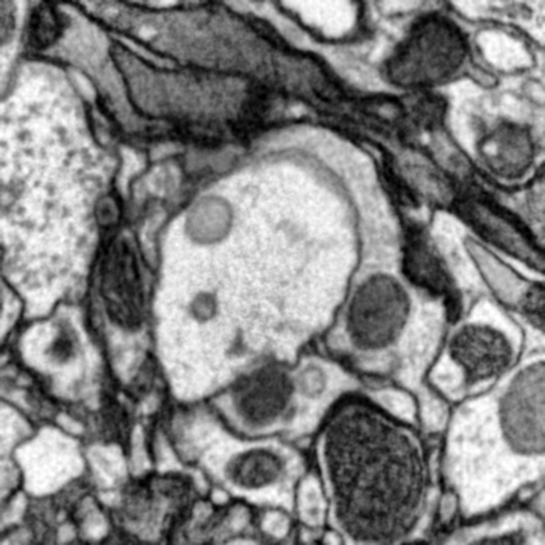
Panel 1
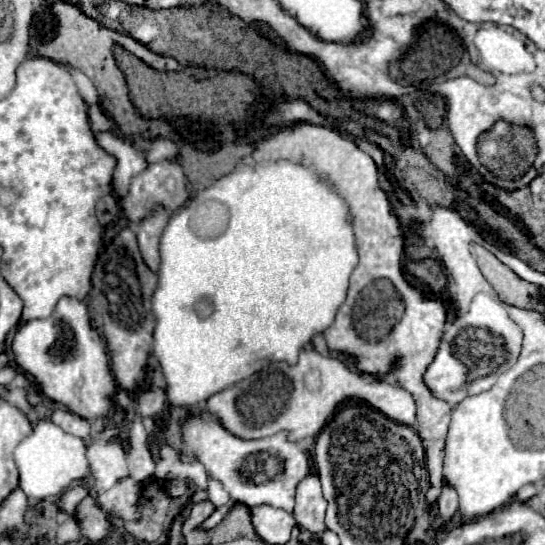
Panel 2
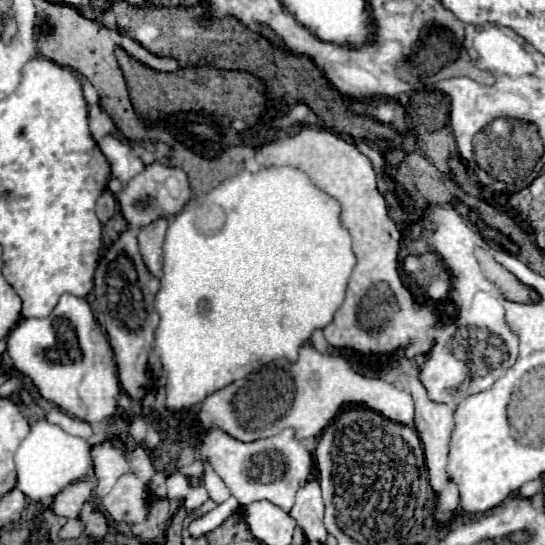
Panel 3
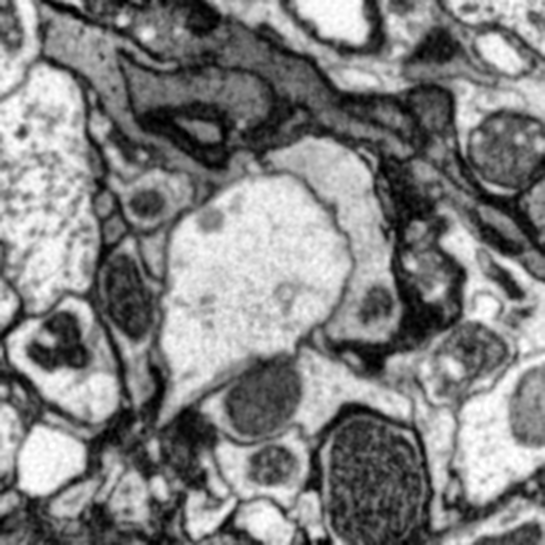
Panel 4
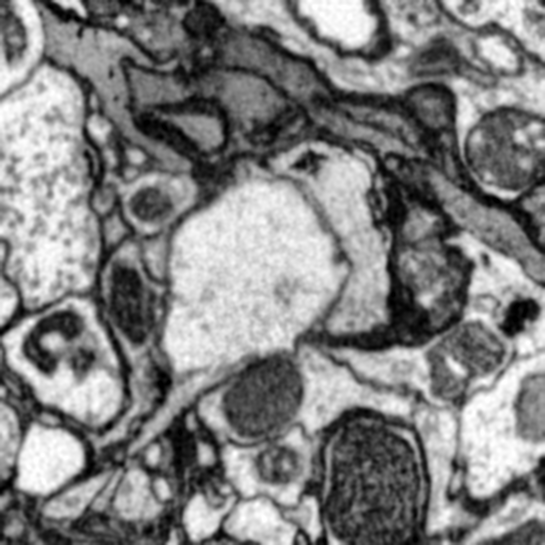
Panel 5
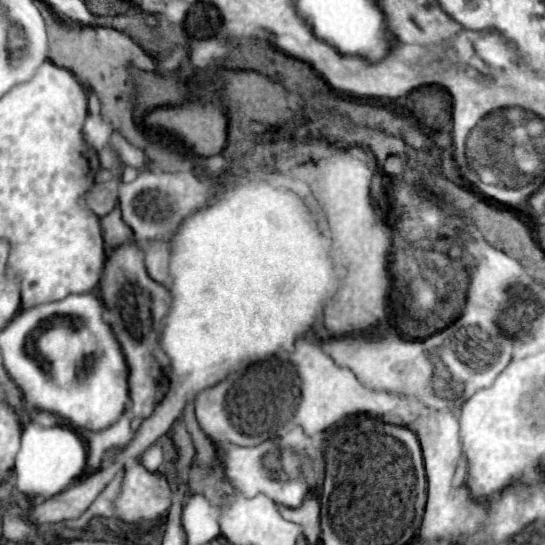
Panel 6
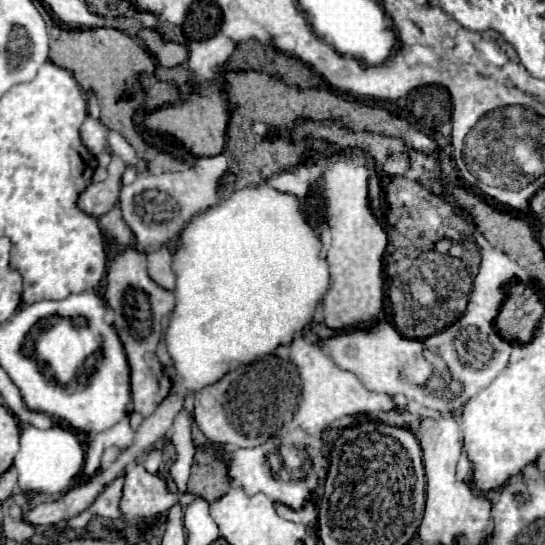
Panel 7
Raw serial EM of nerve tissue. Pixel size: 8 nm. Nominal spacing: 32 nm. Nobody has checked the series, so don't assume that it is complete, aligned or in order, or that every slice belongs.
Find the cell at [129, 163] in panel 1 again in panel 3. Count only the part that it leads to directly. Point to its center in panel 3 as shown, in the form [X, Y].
[126, 164]

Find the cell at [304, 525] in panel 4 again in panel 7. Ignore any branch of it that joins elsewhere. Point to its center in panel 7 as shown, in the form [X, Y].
[308, 516]

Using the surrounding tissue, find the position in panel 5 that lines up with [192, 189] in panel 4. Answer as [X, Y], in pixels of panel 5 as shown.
[192, 189]

